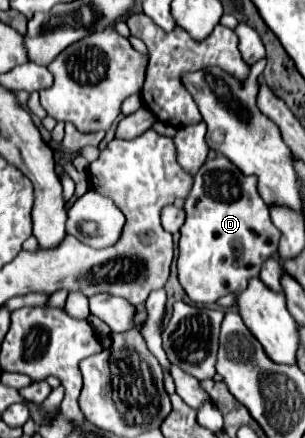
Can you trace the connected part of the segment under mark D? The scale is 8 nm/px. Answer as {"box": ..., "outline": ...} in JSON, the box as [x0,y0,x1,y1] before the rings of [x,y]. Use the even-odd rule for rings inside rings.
{"box":[177,155,279,305],"outline":[[[217,155],[215,159],[207,161],[197,175],[193,177],[193,187],[185,199],[183,205],[187,217],[181,227],[181,239],[179,239],[179,259],[177,259],[177,271],[179,271],[179,283],[189,295],[189,299],[197,305],[215,303],[219,297],[229,293],[239,293],[247,289],[249,279],[259,277],[259,271],[263,263],[277,255],[279,251],[279,229],[271,223],[269,207],[261,199],[257,191],[257,177],[241,173],[225,155]]]}

